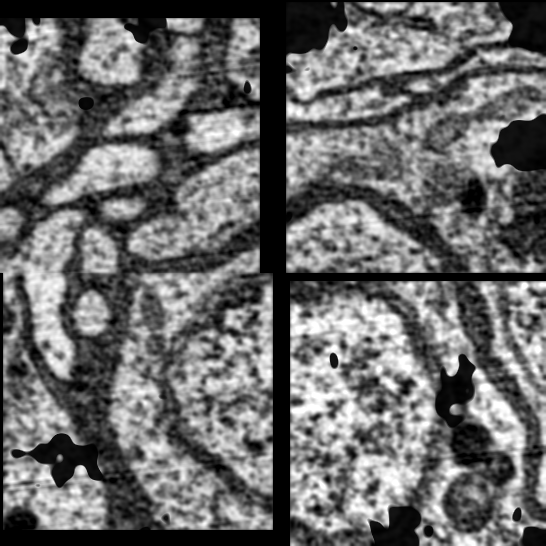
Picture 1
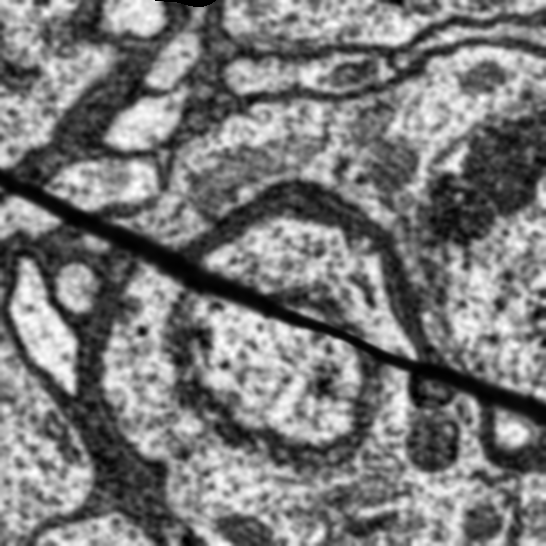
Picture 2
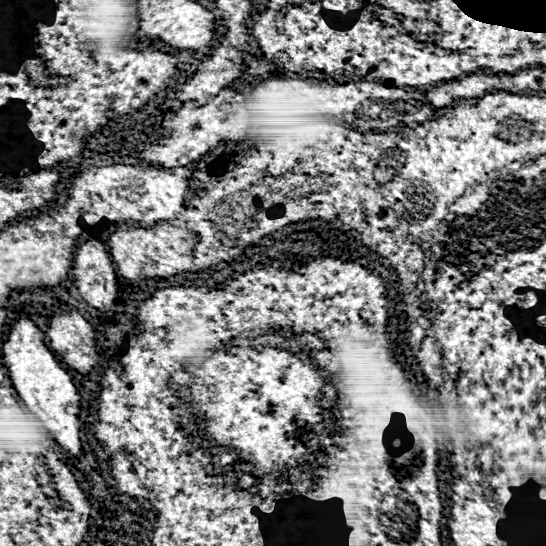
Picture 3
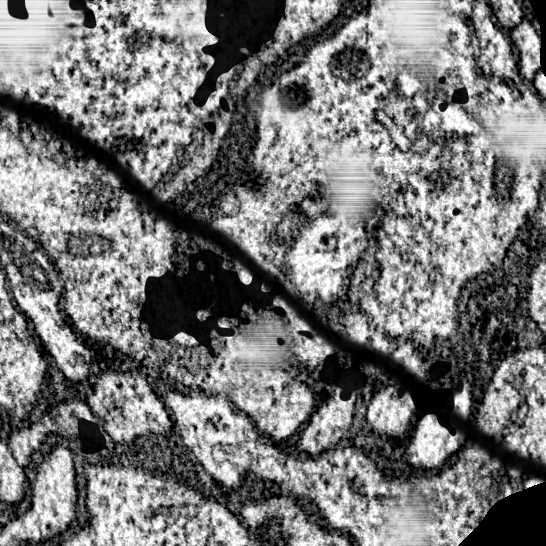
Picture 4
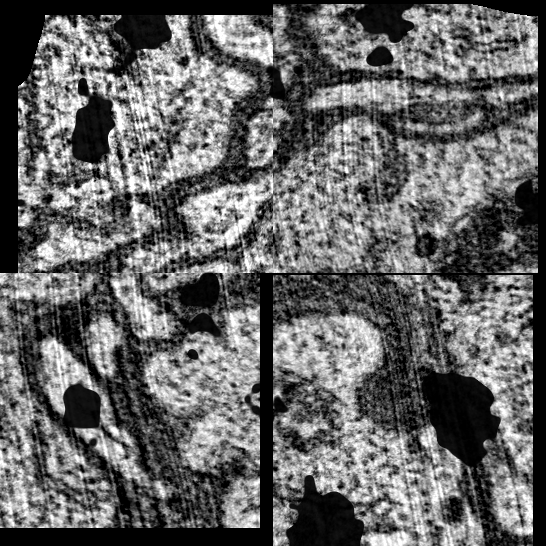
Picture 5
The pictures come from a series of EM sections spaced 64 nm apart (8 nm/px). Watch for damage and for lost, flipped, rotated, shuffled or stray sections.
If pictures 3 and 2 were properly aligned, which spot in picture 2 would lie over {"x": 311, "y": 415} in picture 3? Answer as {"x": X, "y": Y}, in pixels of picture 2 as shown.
{"x": 328, "y": 363}

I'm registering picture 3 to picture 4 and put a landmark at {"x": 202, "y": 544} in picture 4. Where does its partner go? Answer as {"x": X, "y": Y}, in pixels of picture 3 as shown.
{"x": 61, "y": 130}

